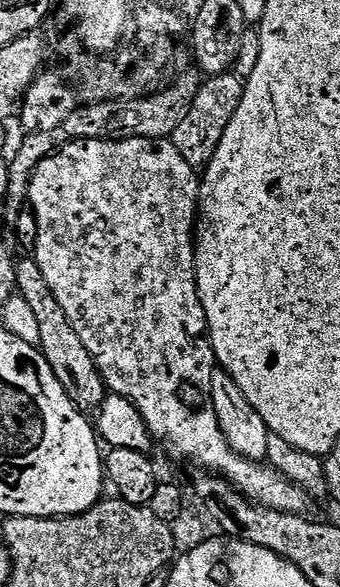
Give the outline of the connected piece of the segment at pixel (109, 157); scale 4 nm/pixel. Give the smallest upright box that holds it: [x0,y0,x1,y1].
[27,138,309,513]

